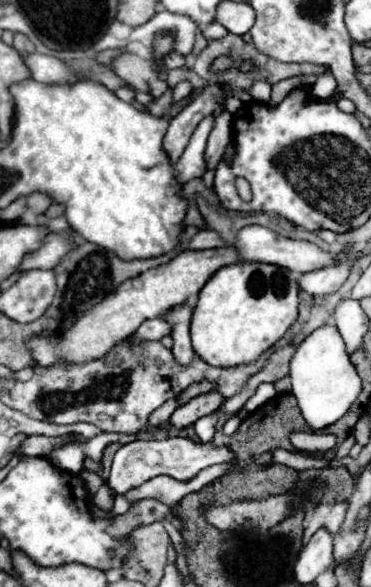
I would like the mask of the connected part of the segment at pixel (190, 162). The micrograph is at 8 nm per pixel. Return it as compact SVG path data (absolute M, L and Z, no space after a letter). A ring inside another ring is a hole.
M213 115L205 117L197 125L187 149L183 151L181 159L175 163L175 171L177 171L177 181L179 183L187 183L187 181L191 181L195 177L203 177L205 175L205 171L207 171L205 145L207 145L207 137L209 137L211 127L213 127Z

